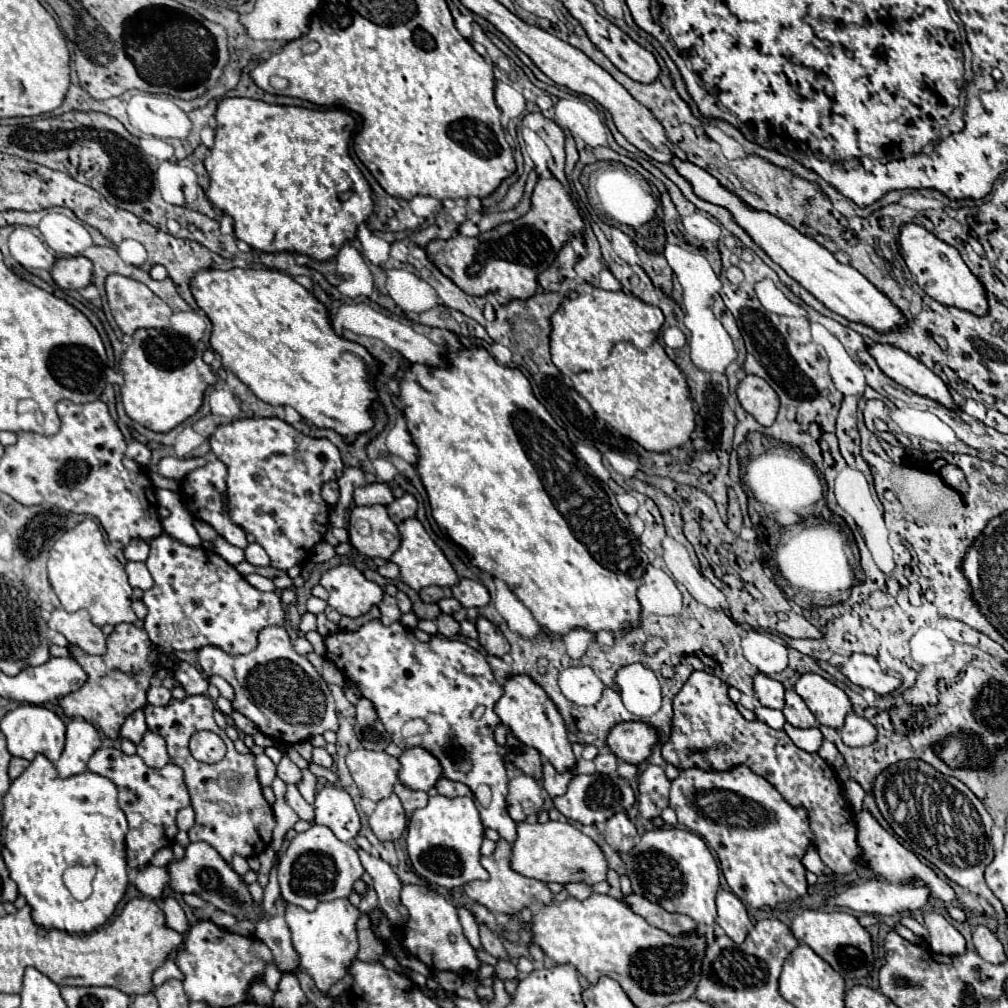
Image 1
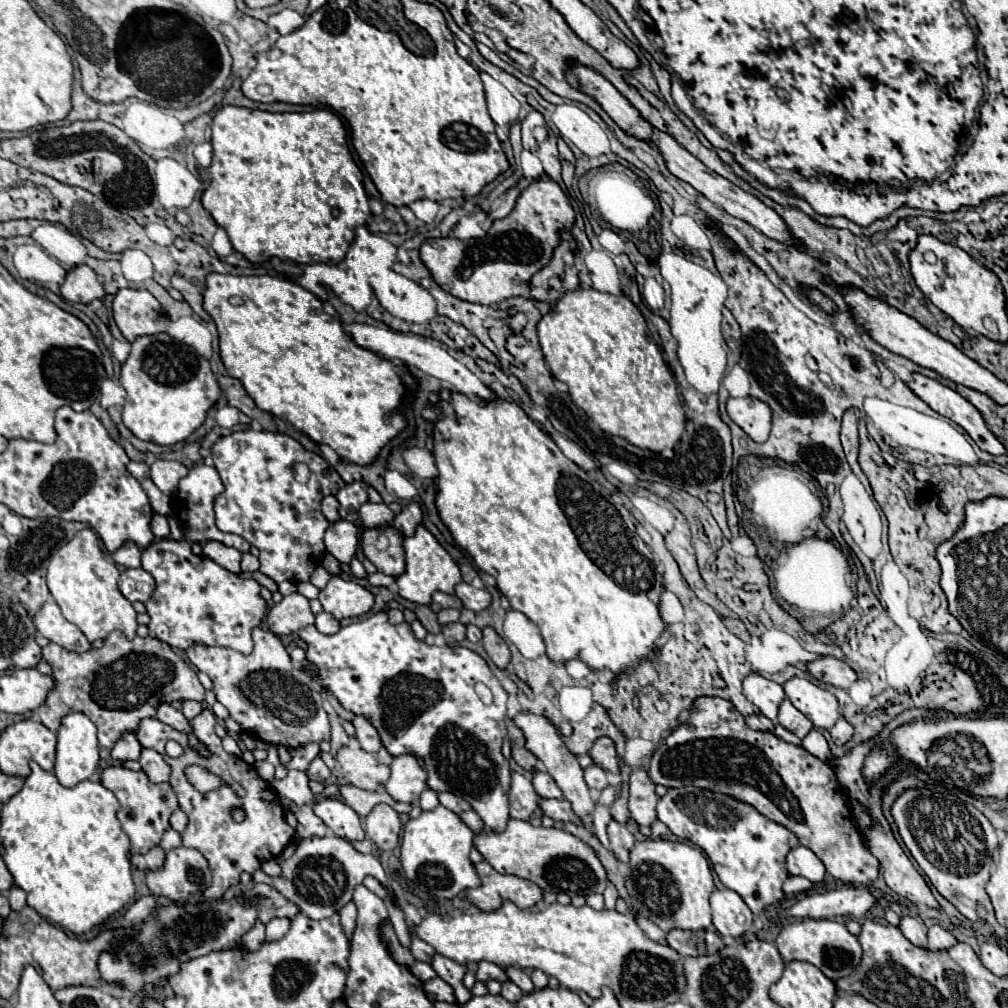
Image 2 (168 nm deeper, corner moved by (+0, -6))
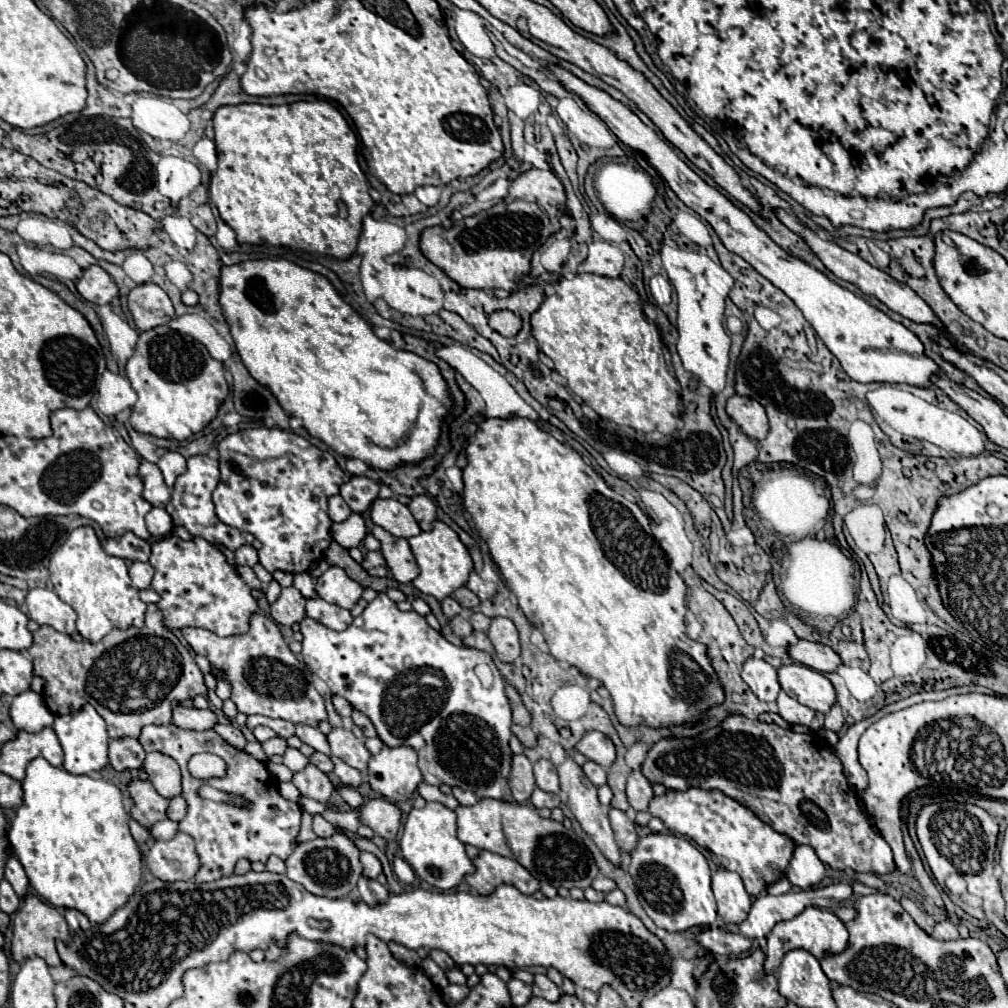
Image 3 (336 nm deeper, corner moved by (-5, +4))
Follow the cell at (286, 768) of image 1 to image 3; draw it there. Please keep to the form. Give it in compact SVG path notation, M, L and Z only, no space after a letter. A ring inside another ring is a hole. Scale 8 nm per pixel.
M308 763L306 769L298 771L294 777L292 777L292 783L298 787L298 791L304 795L304 797L310 797L310 799L316 799L320 803L326 803L334 791L334 785L332 781L328 779L326 773L322 773L316 765Z

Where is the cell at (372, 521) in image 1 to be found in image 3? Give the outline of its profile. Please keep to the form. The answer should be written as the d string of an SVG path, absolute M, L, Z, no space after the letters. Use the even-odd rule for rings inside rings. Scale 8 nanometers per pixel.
M374 525L372 533L382 543L382 553L384 553L384 559L386 559L388 567L390 567L392 577L400 583L412 583L418 577L420 571L418 571L418 565L416 565L416 559L412 555L412 549L410 549L408 541L400 539L400 537L394 537L392 533L384 531L378 525Z

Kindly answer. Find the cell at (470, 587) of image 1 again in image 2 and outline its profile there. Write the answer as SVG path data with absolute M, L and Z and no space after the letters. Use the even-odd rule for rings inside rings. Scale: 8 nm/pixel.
M459 583L455 587L455 595L463 601L463 607L469 611L483 611L491 605L491 593L485 589L475 589L469 583Z

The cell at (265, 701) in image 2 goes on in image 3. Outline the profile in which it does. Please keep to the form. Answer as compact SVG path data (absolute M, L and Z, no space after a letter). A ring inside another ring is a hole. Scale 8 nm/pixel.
M254 613L250 617L250 629L242 635L218 637L206 629L182 629L182 635L194 653L208 657L214 667L224 669L232 683L232 701L240 713L256 713L270 719L286 719L312 727L318 727L318 723L326 719L324 699L308 681L306 665L288 649L280 629L270 617Z

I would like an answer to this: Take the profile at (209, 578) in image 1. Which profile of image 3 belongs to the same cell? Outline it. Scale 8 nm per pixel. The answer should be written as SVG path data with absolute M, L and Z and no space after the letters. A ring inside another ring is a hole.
M168 535L152 545L150 565L156 571L152 589L162 597L158 607L166 627L202 627L220 637L244 633L248 629L250 615L258 609L256 599L250 595L258 579L252 569L230 567L218 545L202 537L182 541L176 535Z

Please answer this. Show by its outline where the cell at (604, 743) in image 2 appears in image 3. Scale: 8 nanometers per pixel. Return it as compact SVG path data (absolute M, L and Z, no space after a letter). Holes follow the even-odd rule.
M588 731L576 745L576 749L590 761L602 765L602 767L610 767L616 759L616 751L612 741L600 733L600 731Z

